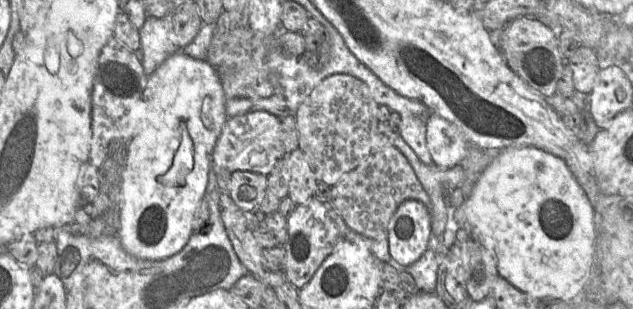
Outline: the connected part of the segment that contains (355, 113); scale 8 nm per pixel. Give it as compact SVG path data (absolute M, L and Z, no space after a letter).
M335 73L322 80L295 113L298 146L307 157L317 181L333 186L371 153L377 132L379 105L360 79Z

